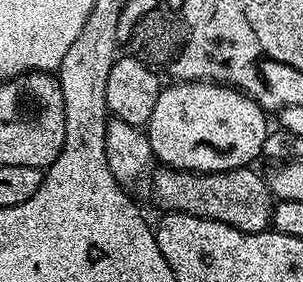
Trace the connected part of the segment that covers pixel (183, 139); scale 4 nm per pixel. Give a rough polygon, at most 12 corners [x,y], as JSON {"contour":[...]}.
{"contour":[[176,81],[146,124],[176,171],[261,158],[263,107],[223,83]]}

